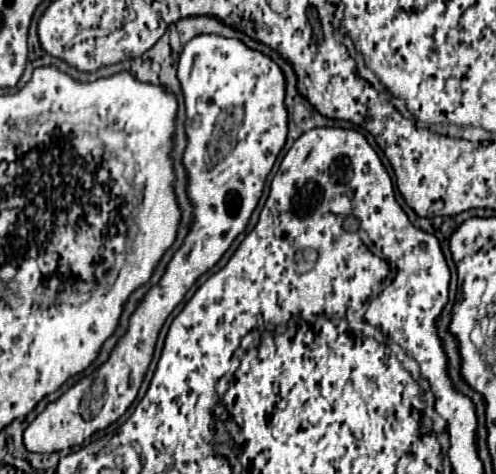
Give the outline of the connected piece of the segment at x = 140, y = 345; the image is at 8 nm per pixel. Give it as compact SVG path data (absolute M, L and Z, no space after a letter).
M196 35L190 39L178 63L178 79L182 83L184 99L186 99L186 129L188 129L188 147L184 153L184 163L188 169L188 195L194 203L194 225L184 239L184 245L174 253L172 261L166 267L164 277L158 285L154 285L148 295L138 305L136 313L130 317L128 333L118 341L110 359L100 365L92 375L92 385L88 393L88 377L78 381L68 393L64 393L56 403L50 403L24 431L24 445L32 453L54 453L54 451L70 451L72 447L80 447L90 435L110 427L116 419L120 419L126 409L138 397L140 385L148 371L148 365L154 357L154 345L158 333L174 311L174 307L184 299L186 291L196 283L200 275L210 271L220 257L228 251L232 241L246 229L266 183L270 169L278 153L282 151L288 135L288 109L286 109L286 77L282 69L262 51L254 51L244 45L240 39L228 39L220 35Z

